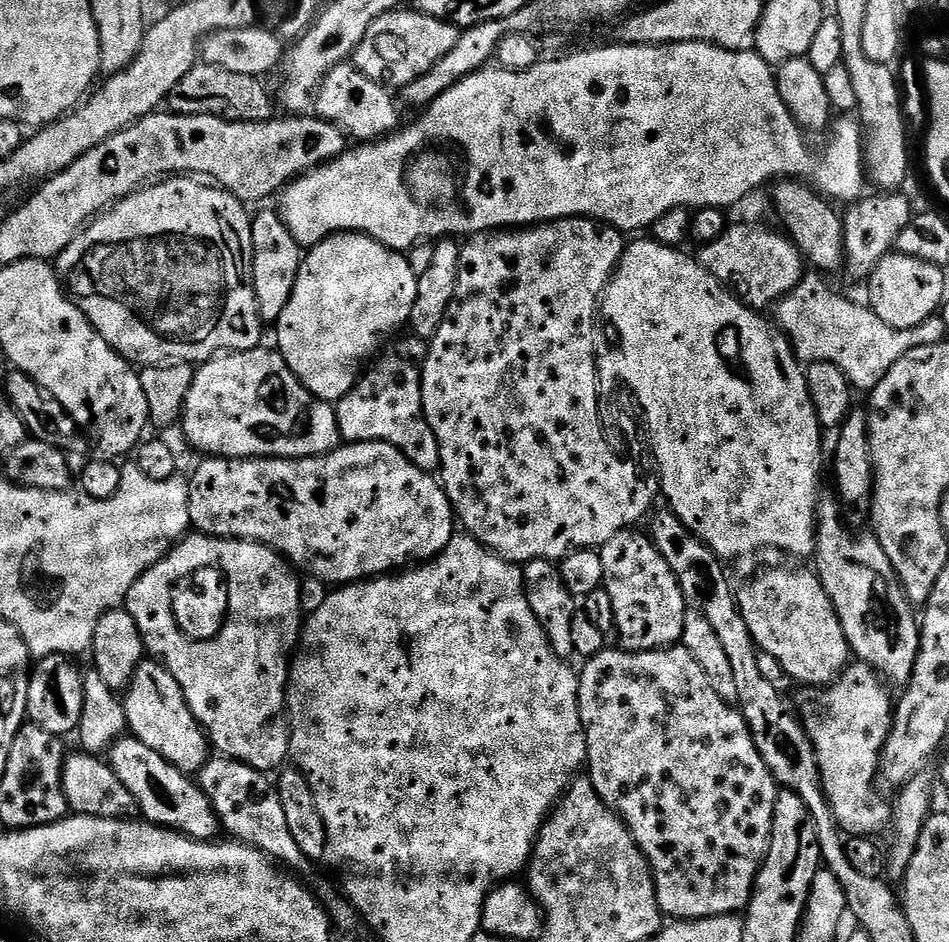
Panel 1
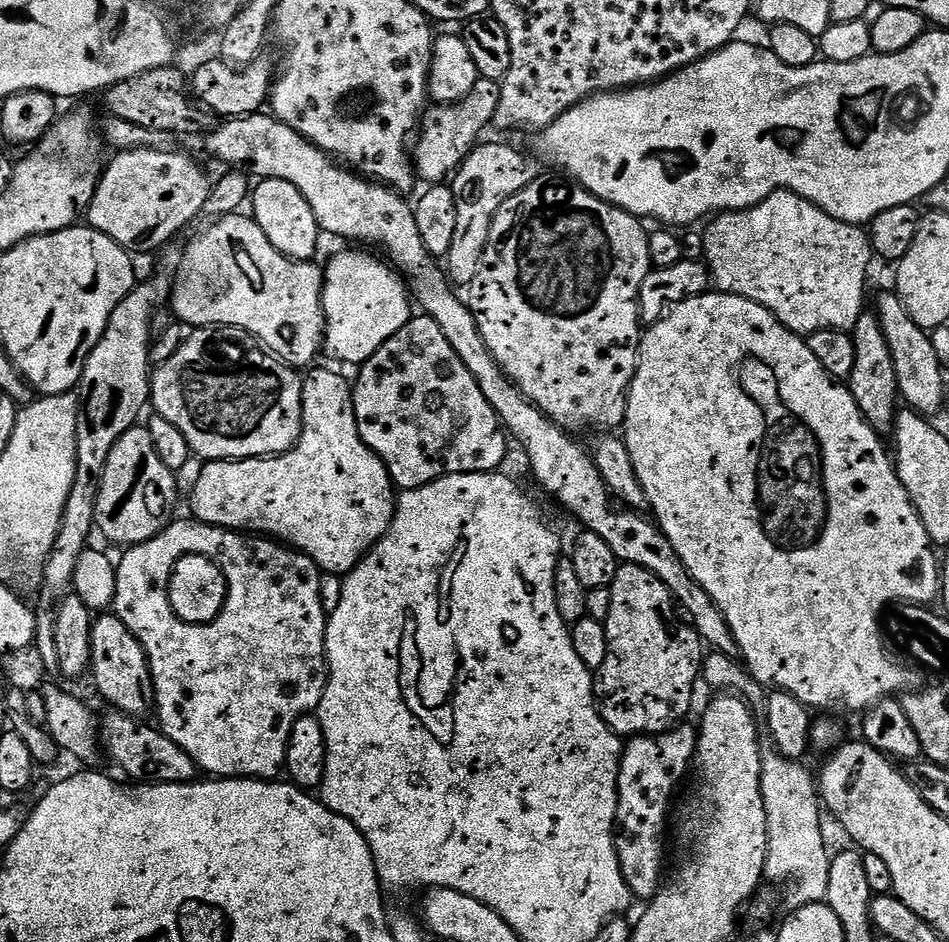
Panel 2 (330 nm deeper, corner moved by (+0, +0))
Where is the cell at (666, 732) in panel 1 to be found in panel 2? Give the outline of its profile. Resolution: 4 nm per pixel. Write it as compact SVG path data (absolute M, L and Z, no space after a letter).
M688 722L681 723L679 726L673 727L671 732L661 732L659 736L633 736L623 745L620 753L620 773L618 774L618 810L616 811L616 830L614 833L614 846L618 854L618 866L622 870L622 878L626 882L626 886L631 890L633 897L637 901L647 902L660 891L662 887L662 879L660 875L664 872L664 823L669 823L670 812L668 816L668 807L672 804L672 795L676 792L676 787L680 784L680 779L684 775L689 775L690 769L694 764L696 755L696 737L697 729L688 725Z

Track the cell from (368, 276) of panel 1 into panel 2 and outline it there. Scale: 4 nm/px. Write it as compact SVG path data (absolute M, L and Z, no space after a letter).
M340 252L324 268L322 348L344 364L365 364L414 315L414 304L405 281L383 259L380 260L364 252Z

